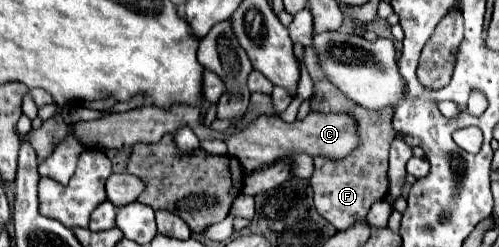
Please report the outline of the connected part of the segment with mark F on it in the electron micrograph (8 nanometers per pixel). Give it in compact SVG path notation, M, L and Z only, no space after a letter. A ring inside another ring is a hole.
M313 46L305 50L305 60L311 78L315 80L315 92L313 92L313 110L321 112L349 112L359 126L359 136L361 144L355 152L351 152L343 160L327 160L327 158L317 158L315 160L315 174L311 176L311 186L315 188L315 208L317 212L329 220L337 230L347 230L355 222L365 220L371 204L375 200L385 198L385 192L389 188L387 180L387 156L389 156L389 146L395 138L393 130L393 110L383 108L381 112L371 112L367 108L361 108L359 104L353 104L345 96L341 96L339 88L333 88L329 80L325 80L325 74L321 68L317 68L317 52L313 52Z

